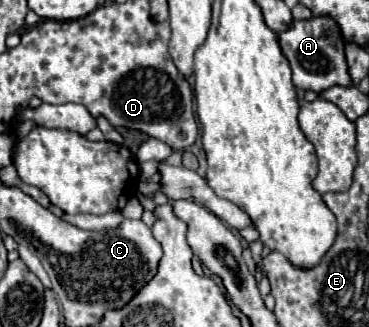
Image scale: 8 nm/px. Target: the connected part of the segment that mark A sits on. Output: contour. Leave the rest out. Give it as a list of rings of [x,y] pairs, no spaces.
[[[313,16],[309,20],[293,22],[287,32],[279,32],[279,46],[293,70],[293,84],[301,90],[315,90],[317,94],[331,86],[351,86],[345,62],[345,42],[339,26],[329,16]]]

